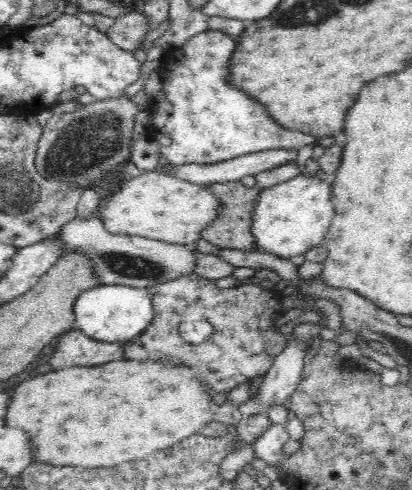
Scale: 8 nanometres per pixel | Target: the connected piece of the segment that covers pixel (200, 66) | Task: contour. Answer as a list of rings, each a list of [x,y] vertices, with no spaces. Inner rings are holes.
[[[206,29],[192,36],[180,47],[170,48],[162,56],[161,65],[156,70],[162,80],[162,89],[150,103],[148,110],[153,116],[151,124],[158,132],[154,138],[160,144],[162,160],[170,165],[216,164],[268,150],[299,151],[304,146],[319,141],[313,135],[299,130],[280,128],[263,104],[258,104],[251,96],[246,96],[247,92],[229,84],[229,60],[235,48],[234,37],[219,30]]]

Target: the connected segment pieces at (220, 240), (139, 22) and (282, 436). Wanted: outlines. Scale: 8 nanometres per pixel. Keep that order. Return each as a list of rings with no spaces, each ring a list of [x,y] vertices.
[[[240,181],[221,183],[217,182],[212,185],[206,185],[206,189],[214,193],[214,197],[220,201],[219,215],[206,227],[201,238],[208,242],[219,246],[220,248],[248,250],[255,248],[255,238],[251,233],[252,211],[256,202],[258,202],[258,194],[262,189],[258,186],[255,188],[247,188]]]
[[[137,8],[113,19],[113,24],[106,33],[116,46],[134,53],[148,31],[151,28],[147,26],[147,18]]]
[[[272,423],[257,439],[252,447],[256,457],[264,460],[270,465],[276,465],[278,470],[282,468],[283,462],[288,458],[282,453],[282,446],[289,439],[286,426],[280,423]]]

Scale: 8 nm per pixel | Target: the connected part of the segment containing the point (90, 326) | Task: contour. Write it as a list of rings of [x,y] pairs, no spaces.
[[[119,284],[98,285],[82,291],[73,304],[74,328],[104,343],[126,343],[141,335],[154,318],[154,307],[146,289]]]

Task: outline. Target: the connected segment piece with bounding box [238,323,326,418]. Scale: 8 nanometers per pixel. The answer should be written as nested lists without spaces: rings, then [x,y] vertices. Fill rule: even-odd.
[[[302,323],[302,326],[296,330],[295,337],[287,342],[284,350],[274,359],[272,366],[268,369],[268,372],[262,379],[262,383],[258,387],[258,390],[256,390],[256,394],[238,406],[238,410],[242,413],[243,418],[256,416],[256,414],[264,414],[264,412],[267,413],[274,406],[284,405],[291,398],[290,396],[298,388],[301,376],[303,375],[304,357],[307,348],[314,337],[320,336],[322,326],[326,326],[325,323],[322,323],[321,327],[310,330],[312,324]]]

